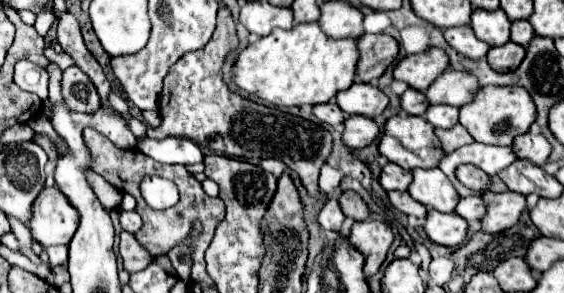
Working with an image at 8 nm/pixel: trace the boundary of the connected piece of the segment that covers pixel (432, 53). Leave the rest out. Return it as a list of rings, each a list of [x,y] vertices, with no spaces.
[[[428,48],[420,54],[406,56],[394,68],[394,78],[408,82],[414,90],[426,92],[428,86],[448,68],[448,56],[442,48]]]

